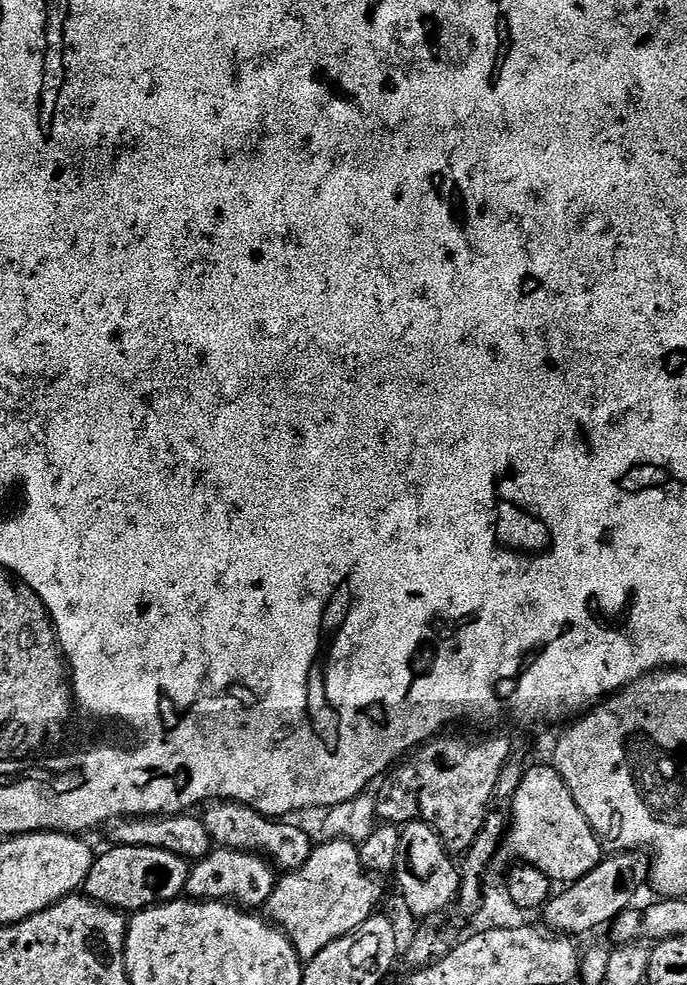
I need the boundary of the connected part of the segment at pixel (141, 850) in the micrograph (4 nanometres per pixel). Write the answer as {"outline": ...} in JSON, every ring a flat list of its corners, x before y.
{"outline":[[112,846,109,849,97,855,82,889,83,895,94,902,118,912,135,914,153,904,165,904,185,895,190,864,184,857,150,846]]}

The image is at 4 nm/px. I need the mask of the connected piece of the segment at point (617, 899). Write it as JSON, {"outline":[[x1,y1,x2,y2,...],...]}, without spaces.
{"outline":[[636,849,633,852,611,853,601,859,600,865,588,875,584,875,580,880,565,887,562,893,553,895,542,910,544,915,544,925,551,933,557,935,567,935,572,938,580,938,580,935,592,932,604,924,611,925,621,913,625,912,635,903,635,896,644,883,651,877,651,857,647,851]]}

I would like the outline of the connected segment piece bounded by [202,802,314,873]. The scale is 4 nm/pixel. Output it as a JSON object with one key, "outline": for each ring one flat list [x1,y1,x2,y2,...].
{"outline":[[213,803,203,809,202,819,206,834,210,834,213,845,233,848,239,852,263,854,281,873,298,870,302,862,310,858,314,847,314,840,311,840,298,825,288,824,292,822,285,822,280,818,263,816,245,804]]}

